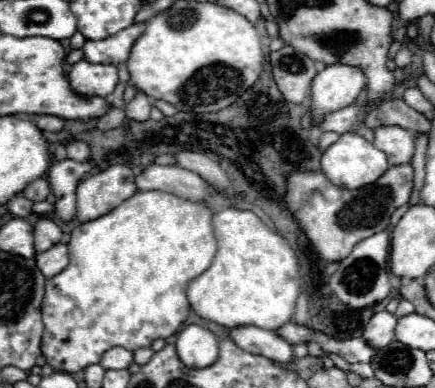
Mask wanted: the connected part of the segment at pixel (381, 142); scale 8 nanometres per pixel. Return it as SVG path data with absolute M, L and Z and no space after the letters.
M381 125L375 131L373 145L381 149L391 165L409 163L415 151L415 133L397 125Z

